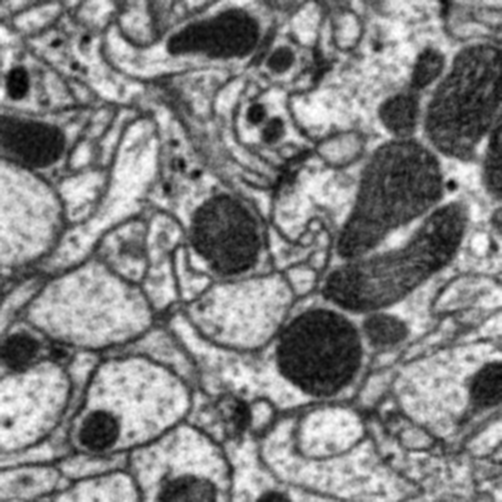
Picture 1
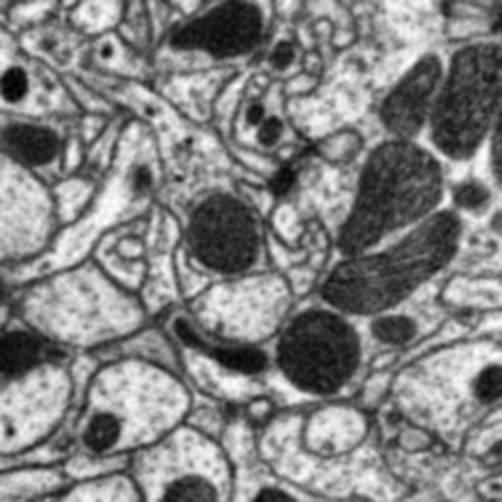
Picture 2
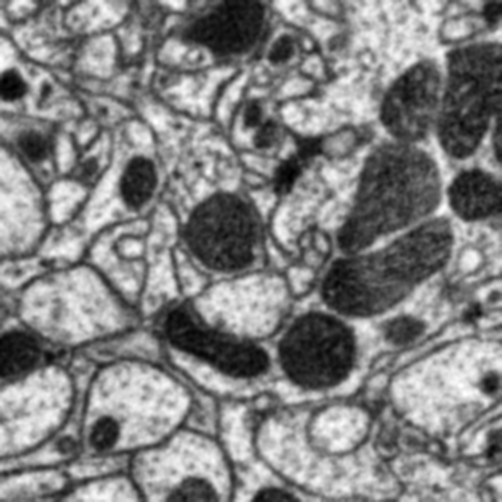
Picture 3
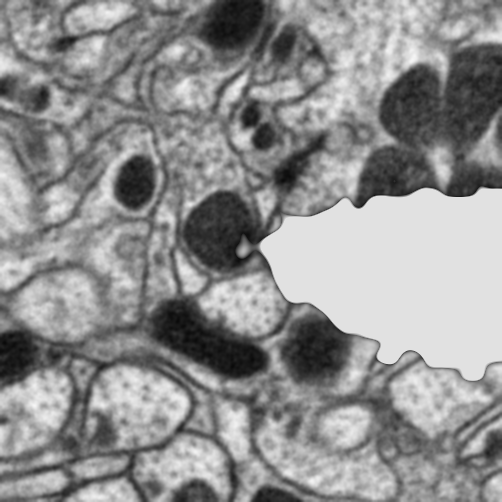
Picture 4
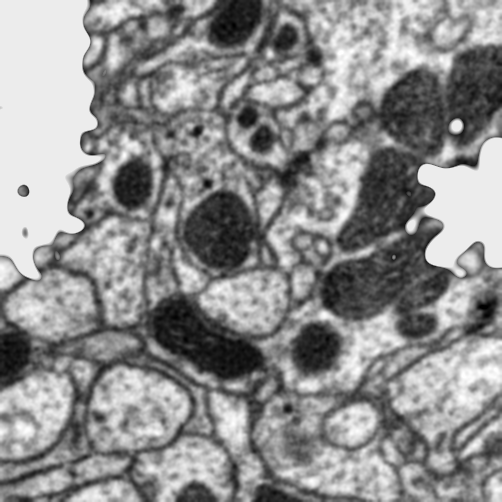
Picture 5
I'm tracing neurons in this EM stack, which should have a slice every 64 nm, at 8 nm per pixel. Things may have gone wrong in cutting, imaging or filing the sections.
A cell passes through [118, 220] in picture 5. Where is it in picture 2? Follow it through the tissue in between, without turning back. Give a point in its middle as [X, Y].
[131, 275]

